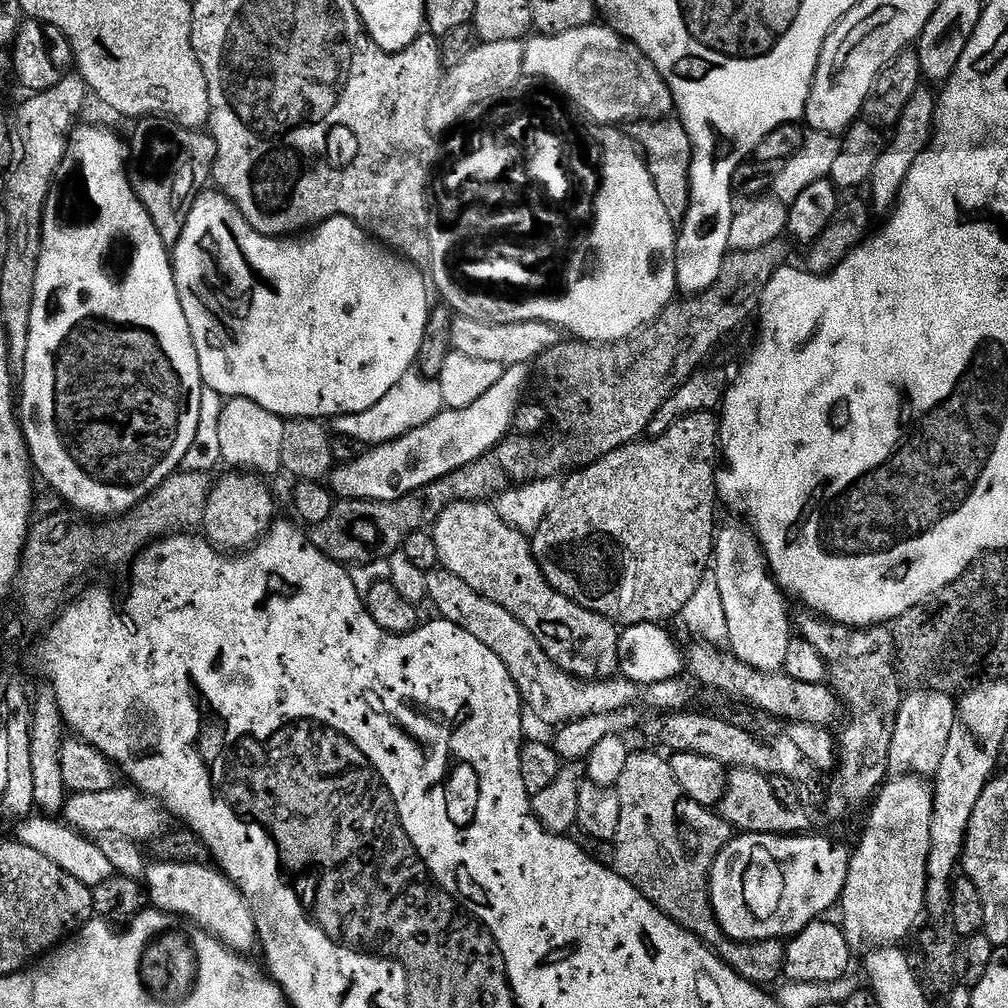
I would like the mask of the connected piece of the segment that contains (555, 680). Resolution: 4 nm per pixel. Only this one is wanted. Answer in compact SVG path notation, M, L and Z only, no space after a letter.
M433 570L428 573L427 599L430 598L436 603L436 608L441 617L466 630L466 634L474 634L482 646L494 650L502 662L506 662L506 670L510 670L510 676L519 688L521 699L527 711L540 722L550 726L559 727L561 724L568 724L582 717L597 716L598 714L612 713L614 710L624 709L635 705L639 685L633 680L613 678L610 680L580 680L572 676L566 670L562 670L549 658L546 650L498 602L490 602L490 598L482 598L478 590L470 590L462 578L443 570Z

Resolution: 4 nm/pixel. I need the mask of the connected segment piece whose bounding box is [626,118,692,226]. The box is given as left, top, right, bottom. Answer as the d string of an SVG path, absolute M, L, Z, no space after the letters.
M676 118L638 120L629 123L626 131L647 163L650 178L654 182L654 190L658 190L658 198L662 198L662 206L666 206L666 214L670 214L673 224L677 226L683 224L692 205L692 195L690 194L692 143L690 142L690 134L686 134L684 125Z

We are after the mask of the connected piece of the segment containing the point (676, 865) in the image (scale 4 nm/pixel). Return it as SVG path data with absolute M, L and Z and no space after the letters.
M633 751L626 762L622 778L614 785L618 802L622 802L622 822L618 822L618 834L614 841L615 872L626 878L626 882L633 884L655 908L665 912L675 924L693 932L703 944L711 946L720 960L733 968L743 980L757 986L772 986L768 985L772 983L775 985L784 976L785 941L756 940L747 944L741 940L730 940L720 929L712 909L712 895L708 883L718 854L727 846L728 841L733 839L732 825L725 822L723 816L713 809L698 806L698 802L691 800L682 790L682 786L678 786L678 778L674 778L671 763L659 751L651 751Z

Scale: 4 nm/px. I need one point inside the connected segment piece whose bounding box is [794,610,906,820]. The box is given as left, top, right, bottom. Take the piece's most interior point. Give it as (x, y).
(861, 662)

